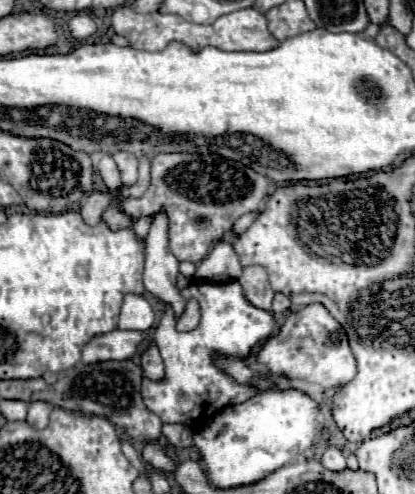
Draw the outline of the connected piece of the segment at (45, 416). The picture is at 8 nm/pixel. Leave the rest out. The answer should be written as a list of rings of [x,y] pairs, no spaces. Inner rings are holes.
[[[31,402],[27,422],[35,428],[45,428],[49,424],[49,414],[51,414],[49,402]]]

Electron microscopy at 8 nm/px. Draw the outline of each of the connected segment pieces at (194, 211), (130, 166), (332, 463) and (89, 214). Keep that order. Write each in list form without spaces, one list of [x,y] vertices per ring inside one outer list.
[[[159,154],[151,160],[151,184],[143,198],[135,202],[137,214],[155,214],[165,210],[169,220],[169,250],[177,260],[201,262],[213,242],[221,240],[233,226],[233,222],[245,212],[257,212],[261,208],[263,198],[267,196],[267,178],[253,172],[235,160],[211,160],[199,154]]]
[[[117,152],[113,154],[113,160],[117,162],[119,166],[119,172],[121,172],[121,182],[131,186],[137,182],[137,166],[139,166],[139,160],[129,154],[129,152]]]
[[[323,454],[321,464],[329,470],[345,470],[347,468],[343,454]]]
[[[91,192],[83,198],[81,202],[81,216],[85,220],[85,224],[95,226],[97,222],[101,222],[101,214],[103,210],[109,206],[109,196],[107,192]]]

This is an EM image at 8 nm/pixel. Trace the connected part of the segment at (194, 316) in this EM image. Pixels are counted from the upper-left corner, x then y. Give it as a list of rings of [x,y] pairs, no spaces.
[[[191,300],[191,302],[185,306],[185,312],[181,314],[181,318],[179,318],[179,322],[177,322],[177,330],[179,330],[179,332],[189,332],[189,330],[193,330],[197,324],[199,324],[199,306],[197,306],[197,302]]]

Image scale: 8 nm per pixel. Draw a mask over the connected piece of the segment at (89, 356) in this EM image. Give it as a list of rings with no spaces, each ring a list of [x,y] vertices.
[[[111,330],[109,334],[99,334],[85,344],[81,354],[83,364],[103,362],[103,360],[129,360],[133,358],[139,342],[143,340],[143,332],[133,330]]]

